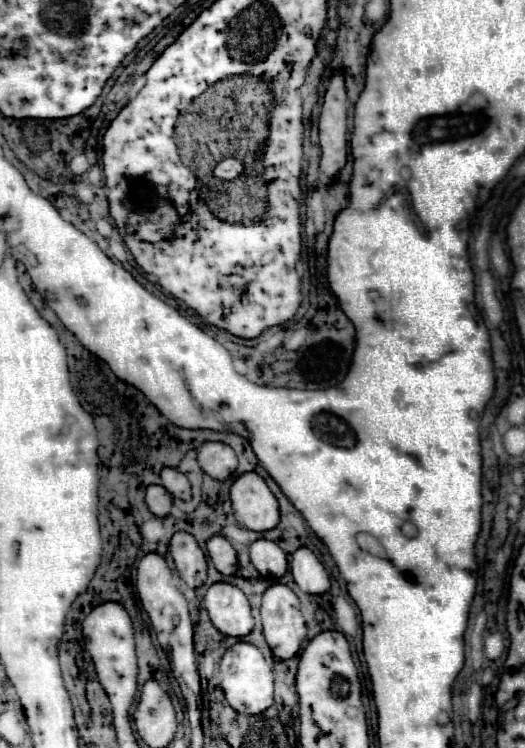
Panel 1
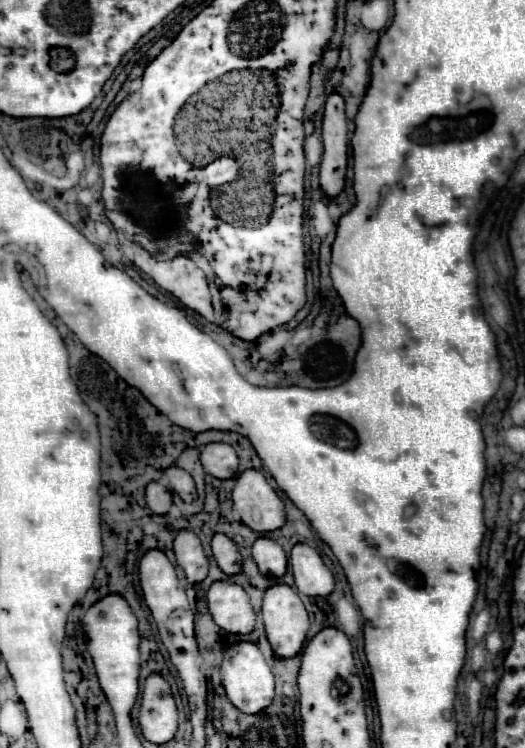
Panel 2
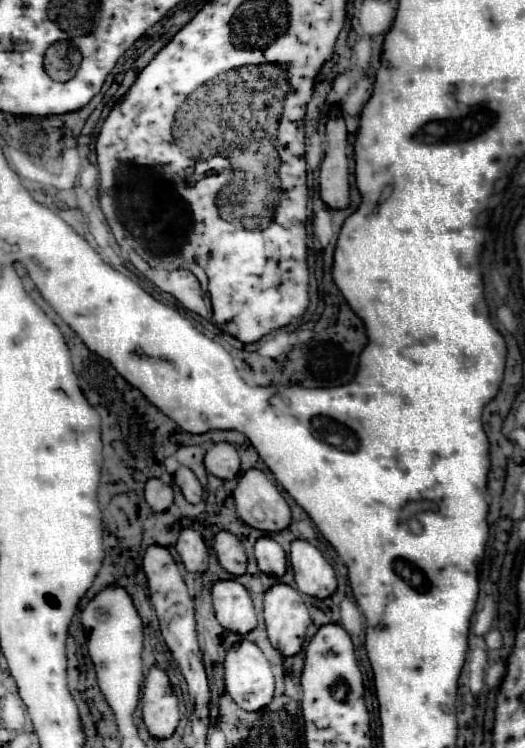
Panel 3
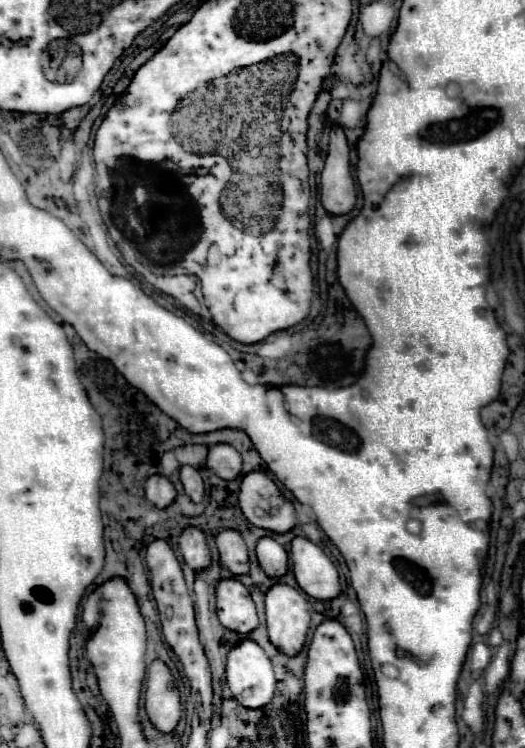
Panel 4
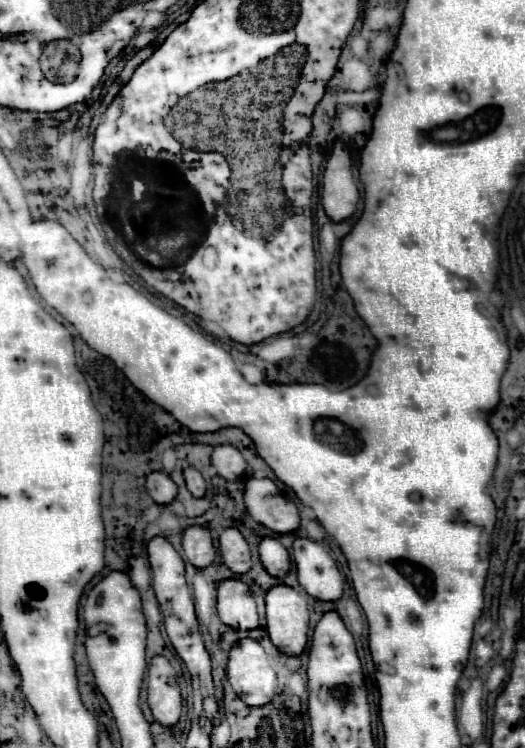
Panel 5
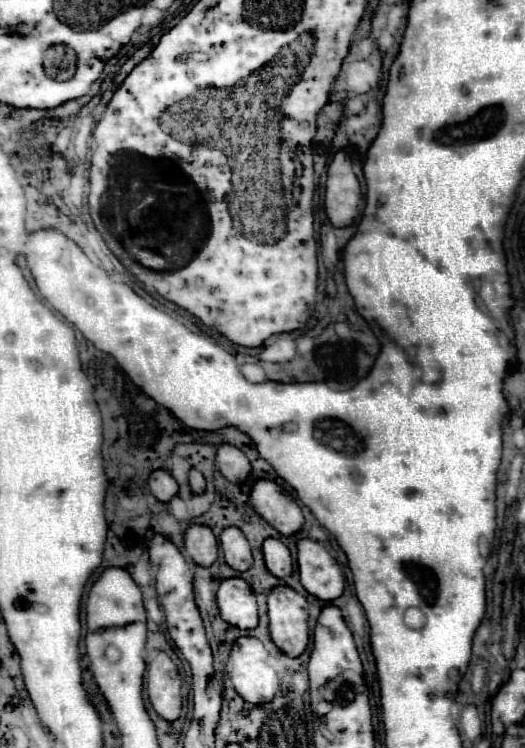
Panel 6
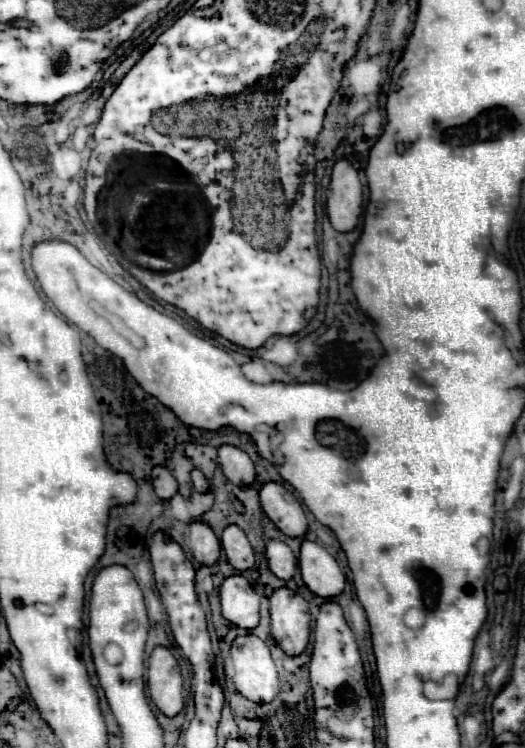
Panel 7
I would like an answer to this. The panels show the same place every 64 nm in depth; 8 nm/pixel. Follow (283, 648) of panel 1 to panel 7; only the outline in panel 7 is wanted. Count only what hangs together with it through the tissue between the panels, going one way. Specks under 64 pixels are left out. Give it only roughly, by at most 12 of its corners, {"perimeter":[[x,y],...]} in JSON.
{"perimeter":[[290,588],[270,596],[276,644],[302,654],[310,638],[308,602]]}

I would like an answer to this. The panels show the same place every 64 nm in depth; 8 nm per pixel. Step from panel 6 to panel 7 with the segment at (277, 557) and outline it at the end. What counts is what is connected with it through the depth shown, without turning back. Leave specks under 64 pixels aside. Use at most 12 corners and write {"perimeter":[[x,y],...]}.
{"perimeter":[[280,540],[268,542],[266,558],[278,578],[290,580],[296,556]]}

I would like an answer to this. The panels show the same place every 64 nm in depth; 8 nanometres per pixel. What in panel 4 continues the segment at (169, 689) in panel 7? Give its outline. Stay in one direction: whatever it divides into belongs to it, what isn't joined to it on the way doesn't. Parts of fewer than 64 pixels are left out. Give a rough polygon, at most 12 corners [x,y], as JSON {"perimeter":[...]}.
{"perimeter":[[170,668],[146,672],[146,712],[160,732],[180,720],[180,692]]}

